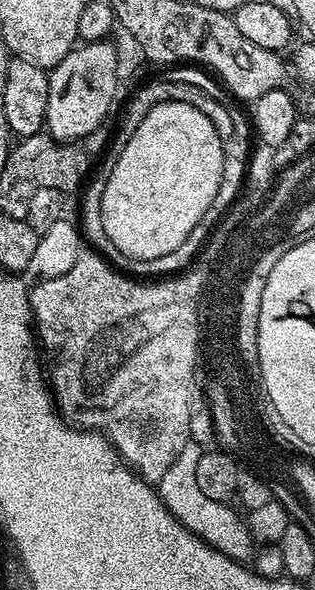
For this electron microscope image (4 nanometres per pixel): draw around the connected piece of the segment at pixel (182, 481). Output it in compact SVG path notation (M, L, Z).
M188 441L186 448L178 452L178 460L170 464L166 470L166 476L158 483L158 493L166 508L177 520L190 531L196 534L206 544L210 544L218 552L230 556L236 562L247 563L254 554L254 539L248 523L240 518L231 509L227 502L210 500L202 488L198 488L198 460L202 453L199 441Z

